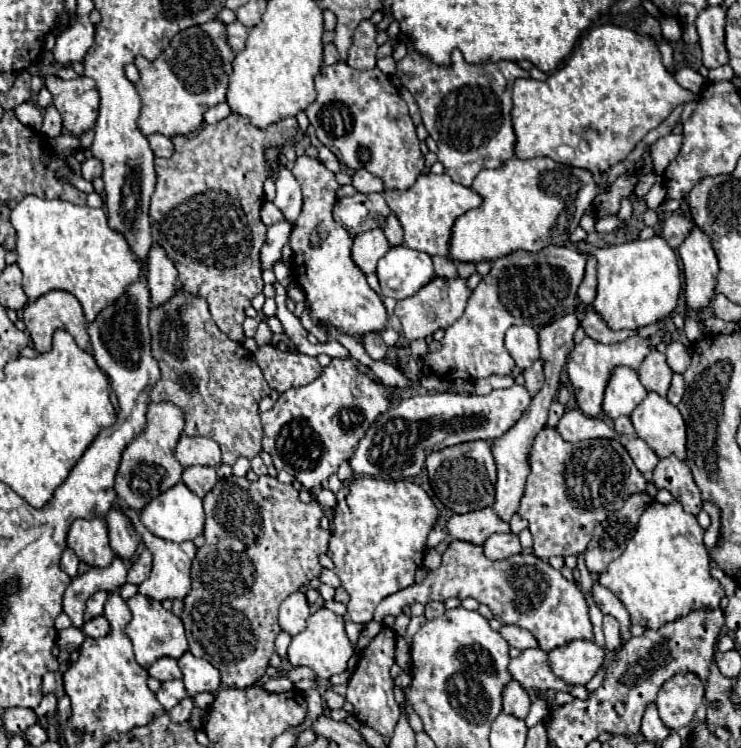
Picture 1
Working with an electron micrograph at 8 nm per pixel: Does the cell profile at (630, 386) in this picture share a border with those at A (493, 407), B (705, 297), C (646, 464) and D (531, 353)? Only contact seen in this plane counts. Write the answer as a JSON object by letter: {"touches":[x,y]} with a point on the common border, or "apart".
{"A":"apart","B":"apart","C":"apart","D":"apart"}

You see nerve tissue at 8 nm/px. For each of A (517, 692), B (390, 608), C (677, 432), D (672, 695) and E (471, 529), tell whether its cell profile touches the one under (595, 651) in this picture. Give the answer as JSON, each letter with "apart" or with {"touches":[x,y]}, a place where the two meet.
{"A":"apart","B":{"touches":[569,642]},"C":"apart","D":"apart","E":"apart"}

